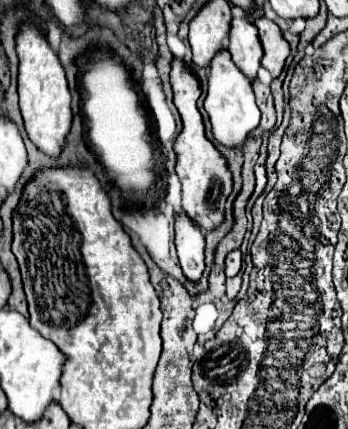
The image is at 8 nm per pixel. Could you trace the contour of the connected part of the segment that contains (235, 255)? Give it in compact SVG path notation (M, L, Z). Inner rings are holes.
M232 250L226 256L226 276L236 276L240 272L240 266L242 266L242 254L240 250Z

